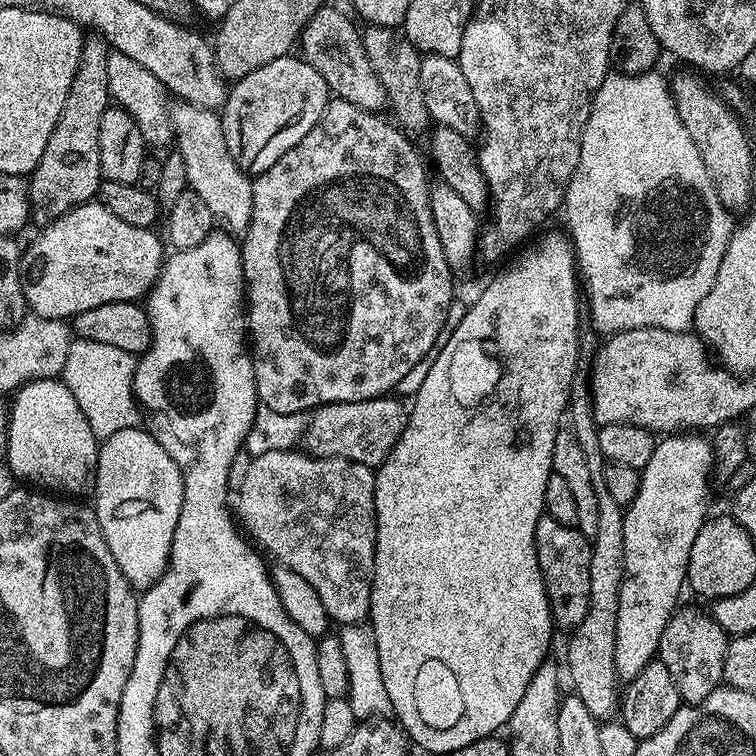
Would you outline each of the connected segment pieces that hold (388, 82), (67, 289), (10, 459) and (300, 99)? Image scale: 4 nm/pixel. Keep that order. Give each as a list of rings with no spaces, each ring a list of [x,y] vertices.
[[[369,24],[363,29],[364,45],[366,46],[366,58],[370,58],[370,66],[382,82],[382,86],[388,95],[388,104],[396,117],[395,123],[403,128],[405,133],[420,136],[433,127],[434,121],[430,110],[426,110],[426,94],[422,94],[422,70],[420,61],[422,53],[409,42],[403,31]]]
[[[99,202],[71,208],[41,232],[44,233],[23,253],[22,283],[25,305],[42,318],[67,321],[82,314],[82,310],[94,310],[94,306],[127,300],[143,301],[156,285],[156,279],[164,267],[165,245],[162,240],[160,245],[155,231],[152,228],[135,228],[122,222],[122,218],[110,214],[110,210],[106,210],[106,206]]]
[[[63,379],[29,380],[16,389],[8,414],[6,463],[17,481],[29,480],[29,485],[44,490],[83,497],[83,492],[91,493],[96,486],[97,451],[94,430],[90,430],[82,406],[74,402],[74,394],[70,394]]]
[[[296,54],[274,58],[274,62],[266,62],[266,66],[258,66],[246,78],[235,81],[224,100],[220,121],[236,165],[252,178],[270,170],[286,150],[310,134],[329,99],[326,78]]]

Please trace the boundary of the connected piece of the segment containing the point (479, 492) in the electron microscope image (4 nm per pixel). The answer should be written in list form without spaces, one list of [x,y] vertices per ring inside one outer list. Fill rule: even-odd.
[[[563,231],[560,232],[548,232],[545,236],[537,235],[531,241],[531,244],[533,243],[532,248],[525,247],[523,249],[525,252],[521,256],[513,255],[511,257],[513,260],[481,290],[480,297],[467,305],[465,317],[462,318],[462,322],[458,323],[458,328],[452,333],[444,351],[441,351],[438,354],[438,358],[434,360],[430,374],[427,374],[420,392],[411,397],[408,421],[406,422],[406,430],[402,430],[402,438],[398,438],[394,450],[390,450],[387,461],[379,465],[374,472],[376,477],[376,489],[374,490],[376,557],[374,558],[374,578],[372,579],[372,593],[370,594],[370,610],[368,614],[374,630],[374,638],[378,638],[378,663],[382,666],[382,682],[386,682],[386,694],[390,694],[392,716],[398,721],[400,727],[404,729],[409,741],[415,747],[417,744],[418,747],[425,748],[428,752],[451,754],[454,750],[462,750],[462,746],[470,746],[470,742],[478,742],[478,738],[497,735],[507,725],[508,720],[514,714],[514,710],[518,710],[518,702],[522,702],[522,694],[526,694],[526,686],[530,686],[530,678],[534,678],[534,670],[538,670],[538,666],[549,655],[548,647],[552,644],[554,625],[552,623],[552,611],[548,605],[546,586],[542,578],[542,570],[538,566],[536,527],[541,516],[545,515],[544,495],[546,494],[546,482],[554,475],[552,471],[552,451],[554,450],[554,438],[561,427],[560,415],[562,418],[569,407],[571,382],[578,375],[576,359],[580,356],[580,308],[582,312],[582,288],[578,283],[578,261],[571,239]]]

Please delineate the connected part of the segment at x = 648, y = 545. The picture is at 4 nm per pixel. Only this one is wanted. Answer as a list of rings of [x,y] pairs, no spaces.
[[[668,434],[663,437],[657,443],[656,449],[654,450],[654,454],[650,456],[650,462],[646,462],[646,466],[644,468],[639,469],[640,473],[640,485],[638,486],[638,494],[634,494],[634,502],[630,502],[628,507],[623,509],[624,511],[624,521],[623,525],[623,537],[625,538],[625,572],[624,577],[621,582],[621,596],[618,600],[618,618],[617,618],[617,633],[615,634],[614,641],[614,666],[616,667],[617,674],[621,681],[627,682],[632,680],[637,674],[638,670],[642,670],[642,666],[644,664],[649,664],[651,660],[659,653],[660,651],[660,635],[662,634],[662,630],[666,627],[666,625],[670,622],[670,618],[672,617],[673,612],[677,611],[678,605],[681,603],[680,600],[680,591],[685,591],[686,588],[686,577],[688,575],[688,563],[690,562],[690,546],[694,546],[694,538],[698,538],[698,530],[704,524],[706,517],[709,515],[708,512],[708,480],[710,484],[710,477],[712,476],[712,445],[709,443],[707,439],[704,440],[700,434]]]

